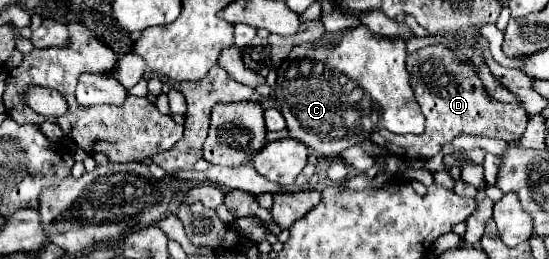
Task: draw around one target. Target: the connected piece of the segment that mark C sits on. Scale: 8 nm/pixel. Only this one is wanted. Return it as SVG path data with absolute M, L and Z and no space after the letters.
M358 25L348 29L338 43L312 41L310 45L296 45L290 57L278 67L274 99L286 119L290 137L304 143L310 151L320 155L340 155L352 145L364 143L378 129L388 129L398 135L422 133L424 115L410 89L406 71L406 45L400 39L378 37Z

